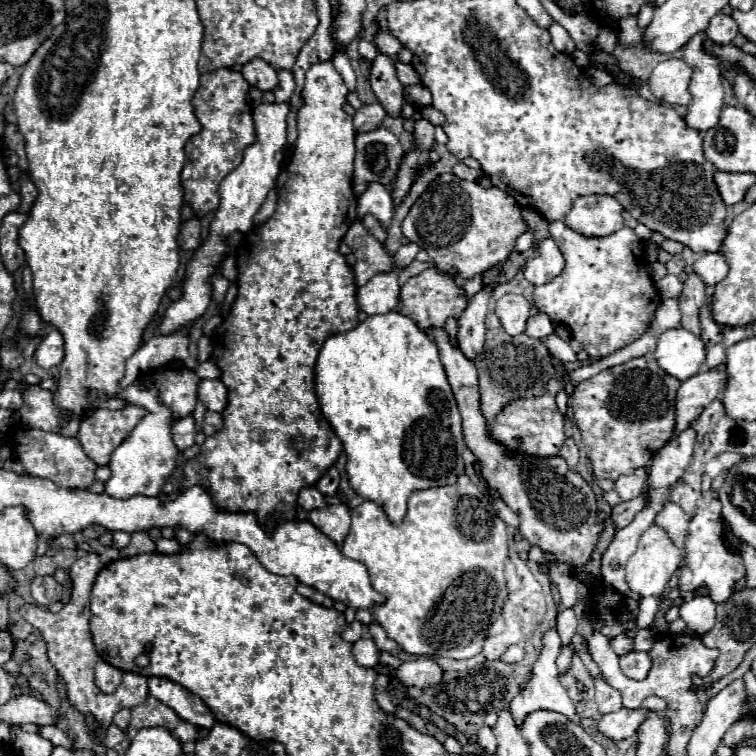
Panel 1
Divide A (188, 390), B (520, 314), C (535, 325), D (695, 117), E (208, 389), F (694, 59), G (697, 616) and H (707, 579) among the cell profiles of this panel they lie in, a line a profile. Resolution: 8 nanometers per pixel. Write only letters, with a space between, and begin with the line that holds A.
A
B
C
D F
E
G
H

